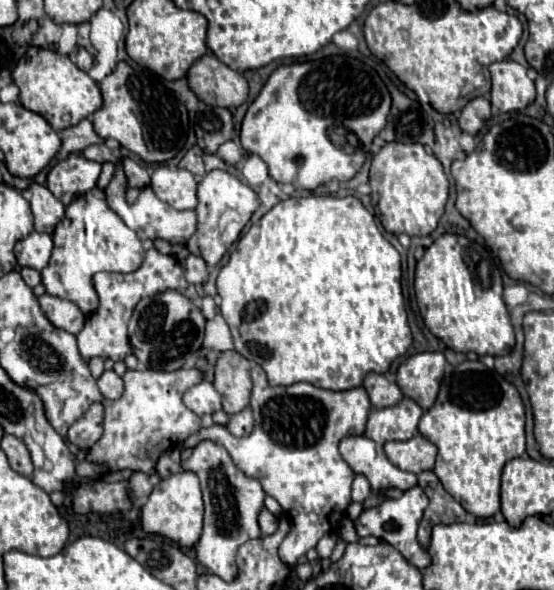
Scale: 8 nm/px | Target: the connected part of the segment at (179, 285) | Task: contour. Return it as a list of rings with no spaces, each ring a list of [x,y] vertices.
[[[150,248],[146,252],[144,264],[136,272],[130,272],[130,274],[98,272],[92,278],[92,284],[100,296],[100,306],[92,316],[86,318],[82,332],[76,336],[78,338],[78,350],[84,356],[84,360],[90,360],[94,356],[102,356],[102,358],[112,358],[114,362],[118,362],[118,360],[124,360],[132,352],[130,340],[128,340],[128,322],[130,322],[130,316],[134,312],[134,306],[142,298],[156,296],[156,294],[162,294],[166,290],[176,290],[176,292],[184,294],[188,300],[198,298],[196,286],[186,282],[182,266],[176,260],[176,256],[160,254],[156,248]]]

